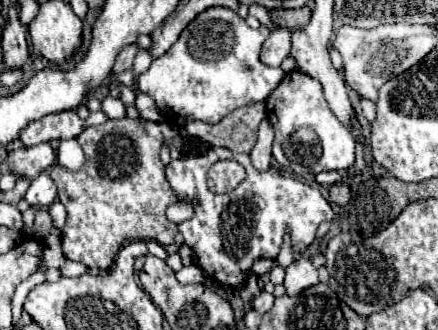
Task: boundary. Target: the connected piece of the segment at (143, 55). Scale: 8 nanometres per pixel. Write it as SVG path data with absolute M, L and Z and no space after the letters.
M138 48L135 57L135 65L133 65L133 75L139 77L141 71L147 71L149 65L151 65L151 61L153 61L153 59L151 55L149 55L149 52L145 49Z

